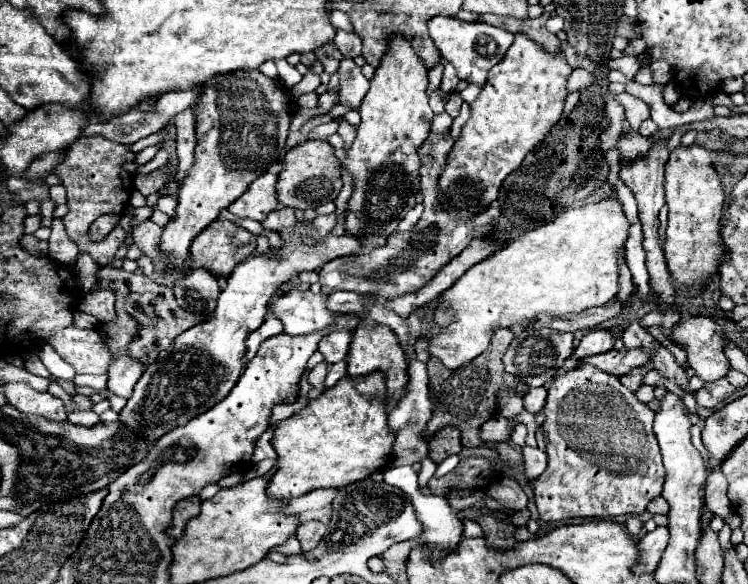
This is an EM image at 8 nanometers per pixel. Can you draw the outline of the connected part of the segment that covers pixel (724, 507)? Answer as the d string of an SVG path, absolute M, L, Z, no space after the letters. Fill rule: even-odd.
M716 470L714 474L708 476L706 486L704 486L704 502L706 502L708 510L712 510L716 516L722 516L722 518L726 518L732 512L726 490L728 490L728 482L726 482L722 470Z

